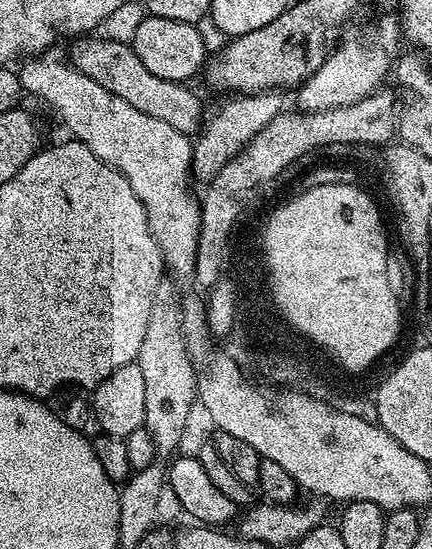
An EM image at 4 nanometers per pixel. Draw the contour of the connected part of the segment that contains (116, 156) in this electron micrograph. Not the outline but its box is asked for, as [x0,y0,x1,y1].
[18,59,200,278]

